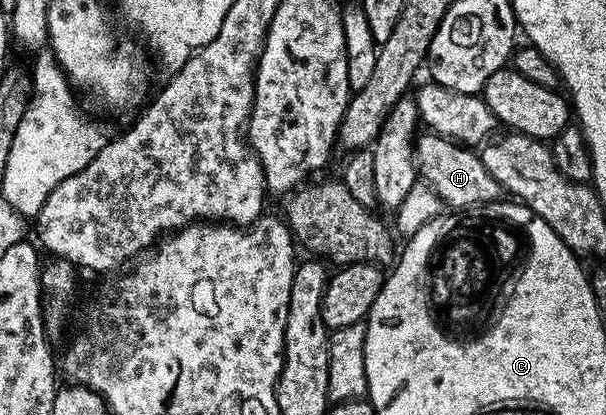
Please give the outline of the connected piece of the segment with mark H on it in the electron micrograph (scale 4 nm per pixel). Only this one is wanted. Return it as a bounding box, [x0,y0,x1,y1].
[415,133,502,209]

